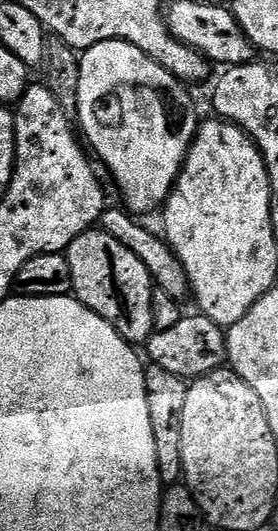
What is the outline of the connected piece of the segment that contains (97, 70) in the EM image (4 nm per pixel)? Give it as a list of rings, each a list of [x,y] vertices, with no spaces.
[[[107,40],[103,44],[95,44],[80,55],[79,61],[79,104],[75,118],[79,123],[80,133],[83,138],[85,133],[84,141],[88,149],[94,155],[97,153],[102,164],[109,169],[109,174],[125,201],[122,202],[124,209],[133,216],[149,214],[156,206],[158,209],[173,191],[181,166],[189,155],[193,137],[197,135],[199,117],[197,118],[197,110],[185,91],[188,89],[178,78],[171,76],[167,68],[151,60],[151,56],[135,48],[135,44],[123,40]]]

